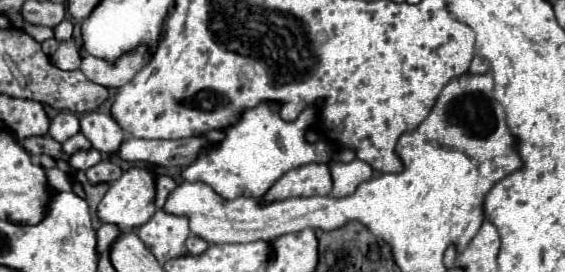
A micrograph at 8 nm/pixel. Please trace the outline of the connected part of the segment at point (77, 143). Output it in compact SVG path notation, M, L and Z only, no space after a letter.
M76 133L76 135L70 137L62 147L64 147L64 151L66 151L68 155L72 155L72 153L76 153L76 151L80 151L80 149L90 149L92 143L90 143L82 133Z

